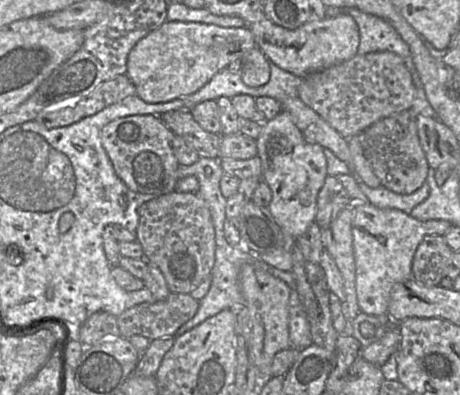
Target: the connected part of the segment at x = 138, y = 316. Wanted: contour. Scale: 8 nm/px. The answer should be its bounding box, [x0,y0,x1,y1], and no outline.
[117,293,199,340]

